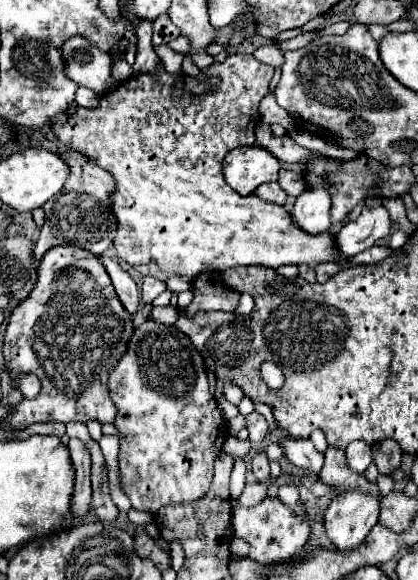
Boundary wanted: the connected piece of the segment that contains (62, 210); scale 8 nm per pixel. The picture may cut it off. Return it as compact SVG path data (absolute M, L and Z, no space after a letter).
M60 153L62 159L70 167L70 177L64 189L46 201L42 207L46 211L46 221L42 225L38 243L34 247L34 259L42 261L44 253L58 245L72 245L78 249L86 249L94 255L102 255L112 243L114 235L118 233L118 219L114 209L110 207L110 199L114 195L114 177L98 165L88 163L88 159L80 153Z

